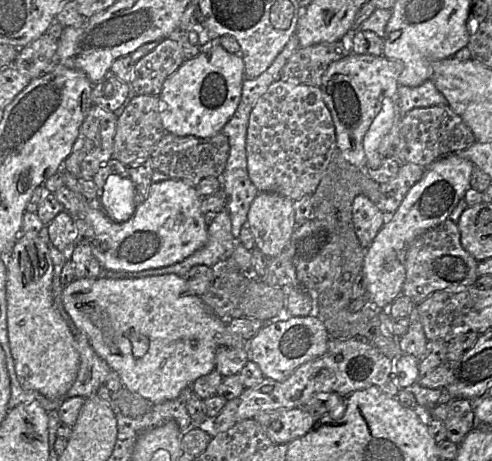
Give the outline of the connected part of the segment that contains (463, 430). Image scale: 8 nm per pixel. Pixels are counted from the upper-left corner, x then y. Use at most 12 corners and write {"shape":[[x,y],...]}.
{"shape":[[447,396],[429,411],[459,445],[474,428],[474,401]]}

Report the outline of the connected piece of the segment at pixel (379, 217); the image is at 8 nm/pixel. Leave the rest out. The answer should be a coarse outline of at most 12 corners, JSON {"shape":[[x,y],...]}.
{"shape":[[366,195],[352,203],[352,220],[367,249],[387,217]]}

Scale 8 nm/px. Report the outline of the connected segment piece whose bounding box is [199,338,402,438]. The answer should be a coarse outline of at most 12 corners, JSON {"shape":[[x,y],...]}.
{"shape":[[330,338],[287,380],[264,377],[199,427],[299,408],[318,393],[374,385],[396,397],[394,361],[364,340]]}

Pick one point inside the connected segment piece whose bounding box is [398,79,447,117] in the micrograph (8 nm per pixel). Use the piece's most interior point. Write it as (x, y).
(425, 95)

